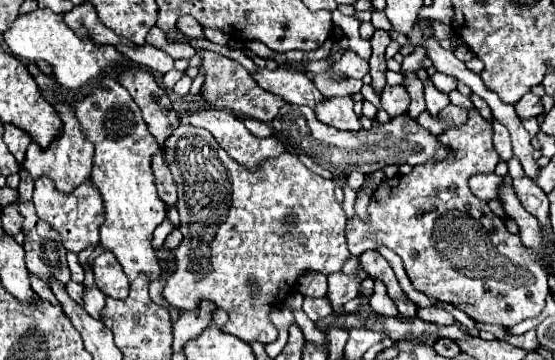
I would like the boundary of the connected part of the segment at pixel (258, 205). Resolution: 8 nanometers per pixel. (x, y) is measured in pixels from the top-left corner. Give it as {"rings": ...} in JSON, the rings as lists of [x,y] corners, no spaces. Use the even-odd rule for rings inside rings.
{"rings":[[[180,121],[166,139],[164,161],[178,189],[180,231],[184,239],[176,247],[176,271],[166,279],[162,295],[170,305],[182,311],[194,311],[202,301],[212,301],[218,309],[228,313],[228,323],[224,325],[226,333],[246,343],[276,341],[276,327],[270,321],[270,311],[274,305],[284,303],[288,291],[296,287],[298,277],[304,271],[318,271],[322,275],[340,271],[350,255],[344,235],[346,215],[334,199],[334,181],[312,173],[292,153],[282,153],[278,161],[268,161],[258,173],[250,173],[218,145],[208,129],[194,127],[186,121]],[[286,213],[294,213],[294,229],[282,229]]]}

